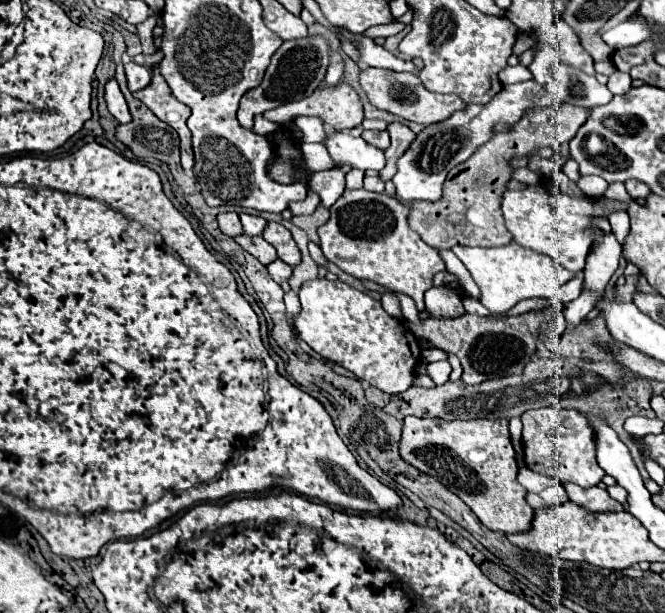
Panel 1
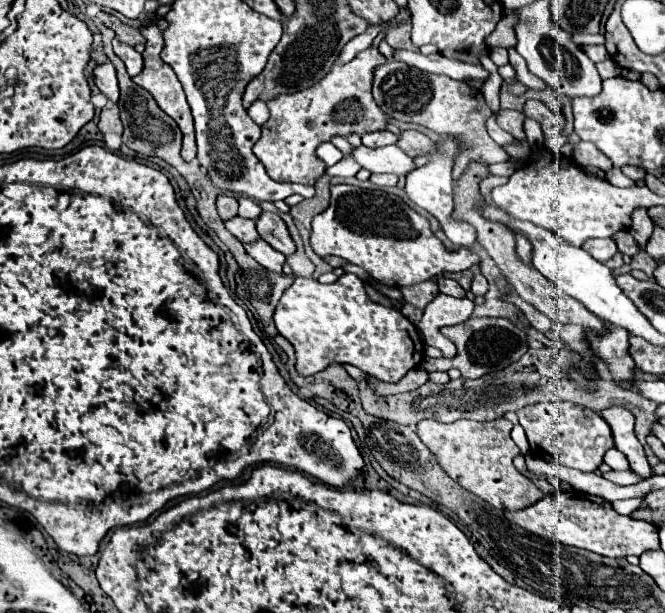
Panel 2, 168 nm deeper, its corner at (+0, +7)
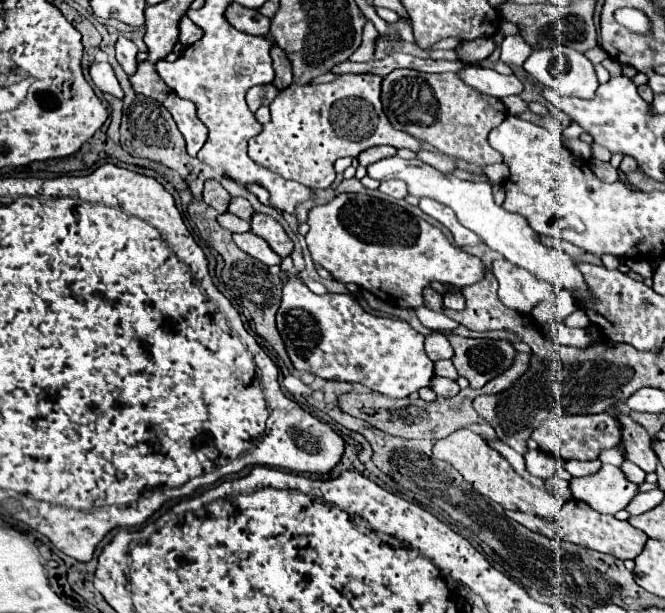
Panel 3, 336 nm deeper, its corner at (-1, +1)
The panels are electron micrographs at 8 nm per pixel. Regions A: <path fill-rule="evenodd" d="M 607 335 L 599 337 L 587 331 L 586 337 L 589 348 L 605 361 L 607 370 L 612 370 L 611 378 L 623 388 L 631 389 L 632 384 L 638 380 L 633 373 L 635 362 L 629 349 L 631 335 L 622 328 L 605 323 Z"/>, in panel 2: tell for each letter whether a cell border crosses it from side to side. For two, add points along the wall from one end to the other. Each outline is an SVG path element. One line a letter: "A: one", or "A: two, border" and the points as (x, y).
A: one

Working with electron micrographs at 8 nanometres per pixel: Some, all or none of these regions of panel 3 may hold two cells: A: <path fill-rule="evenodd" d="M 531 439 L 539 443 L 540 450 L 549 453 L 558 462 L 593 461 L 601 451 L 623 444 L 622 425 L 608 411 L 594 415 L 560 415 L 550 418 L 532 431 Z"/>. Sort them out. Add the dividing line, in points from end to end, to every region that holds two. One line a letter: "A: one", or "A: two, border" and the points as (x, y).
A: one

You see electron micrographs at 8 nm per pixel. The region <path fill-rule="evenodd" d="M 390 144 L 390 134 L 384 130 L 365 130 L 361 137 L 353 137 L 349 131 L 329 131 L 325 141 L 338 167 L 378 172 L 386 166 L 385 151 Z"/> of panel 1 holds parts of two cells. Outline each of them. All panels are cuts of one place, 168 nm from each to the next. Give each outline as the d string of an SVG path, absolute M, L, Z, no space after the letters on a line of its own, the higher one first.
M365 130L361 136L362 139L366 141L366 143L369 143L369 145L371 146L377 147L378 150L386 151L386 149L388 149L388 147L390 147L391 144L390 134L388 134L388 132L384 130Z
M329 131L325 145L338 167L381 172L386 166L385 151L369 145L362 136L353 137L349 131Z

